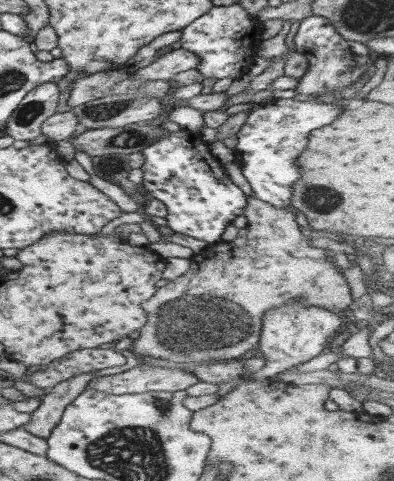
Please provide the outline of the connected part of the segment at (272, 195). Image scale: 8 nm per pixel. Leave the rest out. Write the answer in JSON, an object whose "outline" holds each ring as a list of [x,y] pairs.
{"outline":[[[293,98],[271,99],[255,105],[236,133],[238,143],[234,155],[241,174],[248,181],[256,199],[276,207],[290,207],[292,183],[300,179],[300,169],[296,169],[296,155],[300,155],[308,143],[308,133],[312,129],[332,123],[344,106],[320,103],[314,100],[296,101]]]}

